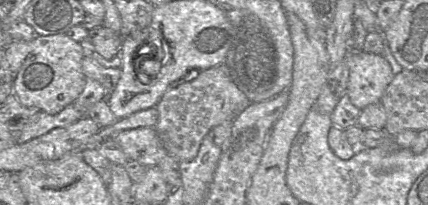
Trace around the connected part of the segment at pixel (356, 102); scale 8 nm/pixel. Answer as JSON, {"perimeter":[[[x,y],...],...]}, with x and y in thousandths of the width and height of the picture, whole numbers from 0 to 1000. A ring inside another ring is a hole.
{"perimeter":[[[848,244],[818,249],[811,312],[808,454],[820,502],[846,541],[855,517],[890,493],[923,371],[900,278]]]}

